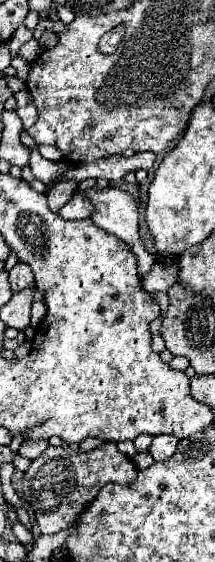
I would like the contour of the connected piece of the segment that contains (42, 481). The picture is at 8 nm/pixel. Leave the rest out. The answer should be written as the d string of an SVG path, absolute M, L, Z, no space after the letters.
M104 442L92 452L80 452L70 446L58 446L58 448L48 446L46 452L38 456L24 472L22 490L26 502L34 510L40 532L56 534L60 530L68 530L76 522L78 514L86 508L88 502L96 498L96 494L104 484L108 482L130 484L136 478L136 474L138 470L134 462L116 448L116 442Z

